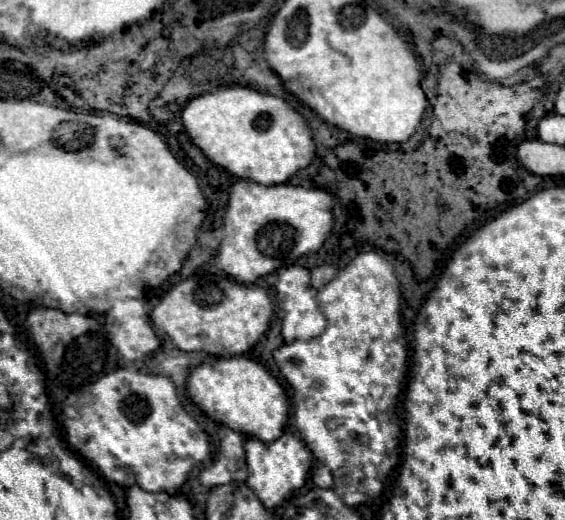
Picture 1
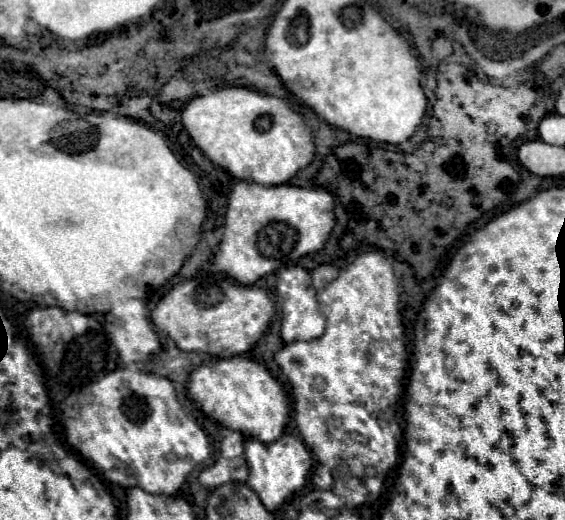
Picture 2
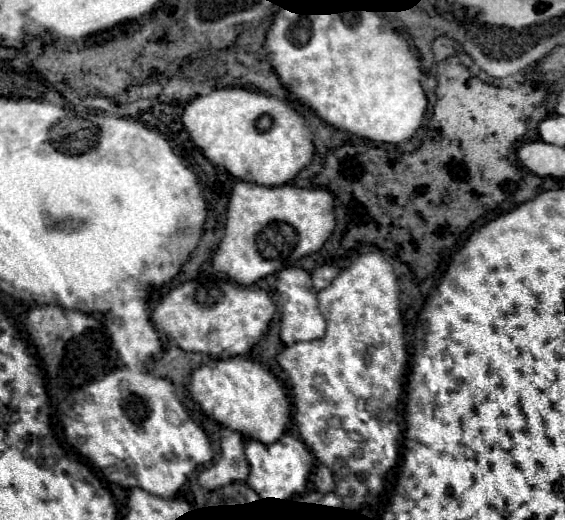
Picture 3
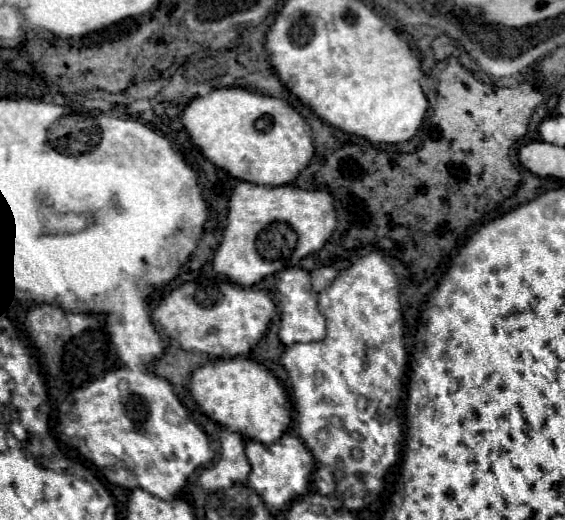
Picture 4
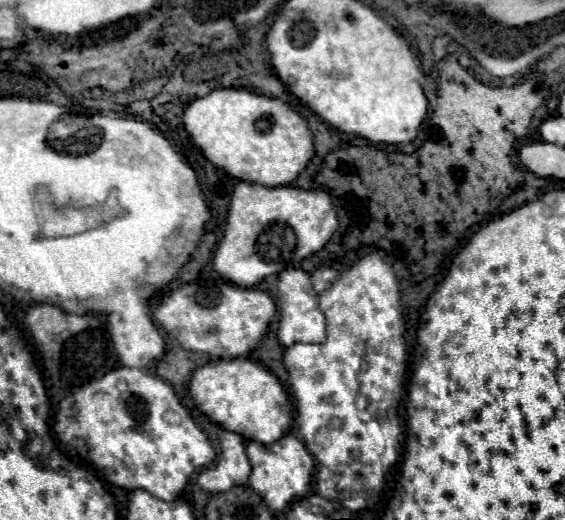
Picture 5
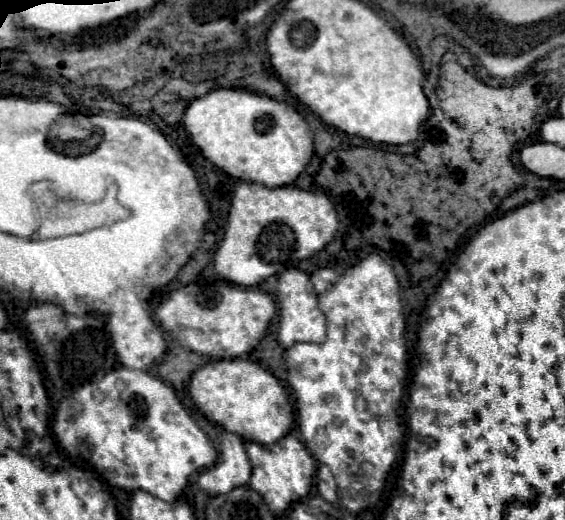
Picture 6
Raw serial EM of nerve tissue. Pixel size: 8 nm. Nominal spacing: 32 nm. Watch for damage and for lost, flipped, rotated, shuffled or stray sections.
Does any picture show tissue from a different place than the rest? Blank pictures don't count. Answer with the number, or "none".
none

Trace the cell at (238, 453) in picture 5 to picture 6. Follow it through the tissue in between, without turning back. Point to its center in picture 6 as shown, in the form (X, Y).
(234, 469)

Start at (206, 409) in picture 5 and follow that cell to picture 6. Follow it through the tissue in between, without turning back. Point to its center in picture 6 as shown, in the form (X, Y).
(241, 395)

